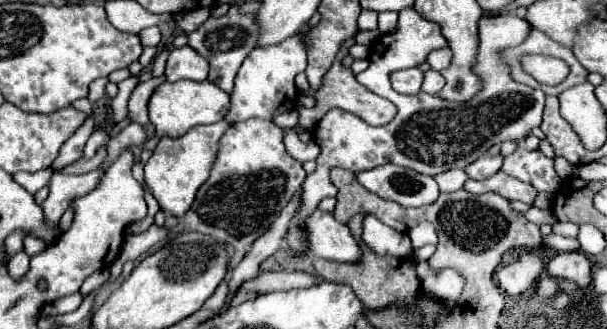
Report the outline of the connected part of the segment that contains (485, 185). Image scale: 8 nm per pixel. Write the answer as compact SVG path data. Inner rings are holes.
M499 170L495 176L487 178L487 180L467 180L465 190L475 192L475 194L485 194L485 192L495 192L501 194L507 200L521 200L527 204L533 205L537 190L509 174L505 174L503 170Z

